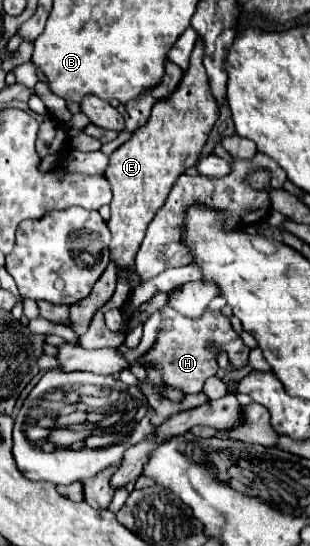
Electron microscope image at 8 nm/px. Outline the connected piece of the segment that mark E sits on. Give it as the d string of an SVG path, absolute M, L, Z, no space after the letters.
M201 37L195 43L195 49L191 53L189 59L189 67L183 71L183 79L179 81L177 89L169 93L169 97L157 101L153 105L153 111L149 115L149 123L141 125L141 129L135 129L131 133L131 139L127 143L123 143L117 151L113 151L113 155L109 157L109 167L105 171L105 177L111 185L113 191L113 201L111 201L111 219L107 221L109 231L113 235L111 239L111 259L117 263L117 267L127 267L133 269L133 261L135 261L135 253L145 237L145 229L151 223L153 215L157 213L157 209L163 205L165 197L169 195L169 189L173 187L175 179L183 173L183 169L193 167L199 159L199 153L203 149L203 143L211 131L211 127L215 125L217 117L219 117L219 105L209 89L209 79L203 67L203 41Z

